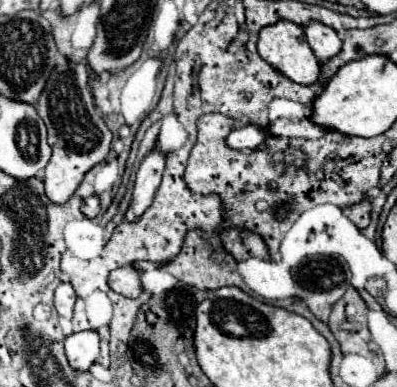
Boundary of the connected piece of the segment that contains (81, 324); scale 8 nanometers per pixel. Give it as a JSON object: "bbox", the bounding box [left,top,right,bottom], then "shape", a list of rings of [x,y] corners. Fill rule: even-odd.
{"bbox":[72,298,90,332],"shape":[[[78,298],[76,300],[76,306],[74,306],[74,316],[72,316],[72,326],[74,326],[74,332],[80,332],[80,330],[88,330],[90,324],[86,320],[86,310],[84,310],[84,302]]]}

